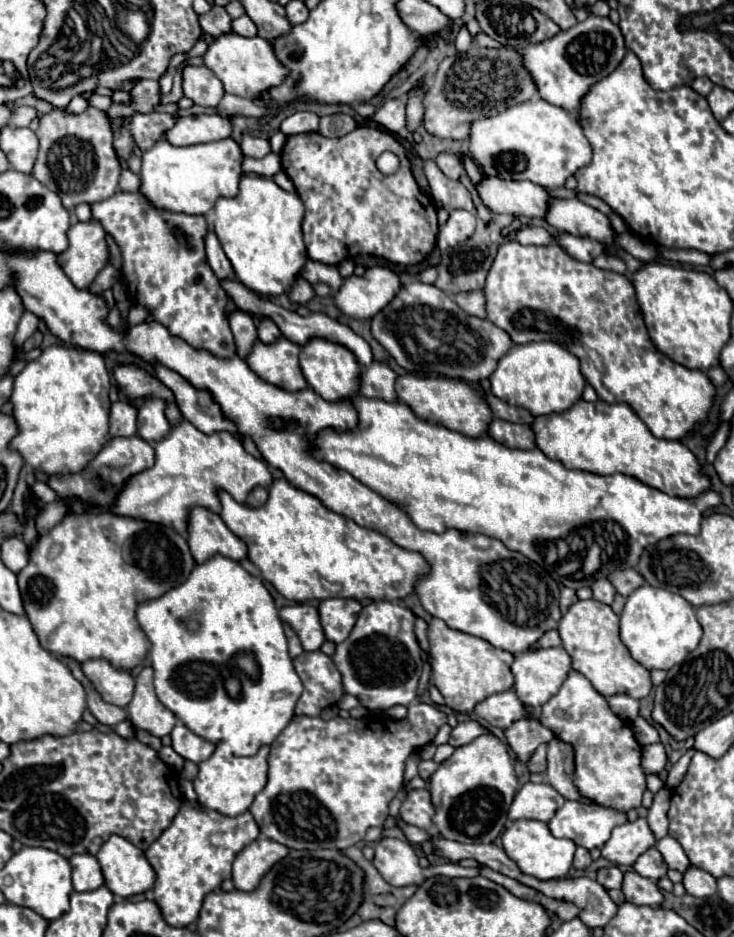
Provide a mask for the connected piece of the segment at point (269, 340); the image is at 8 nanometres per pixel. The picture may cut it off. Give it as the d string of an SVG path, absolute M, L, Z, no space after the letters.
M263 318L261 326L257 328L257 338L261 342L265 342L265 344L273 344L279 336L281 336L281 332L279 332L277 324L273 320L269 320L269 318Z

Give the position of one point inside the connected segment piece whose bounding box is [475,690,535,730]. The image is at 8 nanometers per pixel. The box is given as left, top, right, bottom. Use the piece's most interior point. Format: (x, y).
(500, 710)

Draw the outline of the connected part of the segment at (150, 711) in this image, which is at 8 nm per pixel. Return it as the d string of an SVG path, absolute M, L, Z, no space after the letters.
M143 668L137 676L135 694L127 706L127 714L135 728L147 730L159 738L169 734L177 724L177 716L171 710L167 710L155 694L151 668Z

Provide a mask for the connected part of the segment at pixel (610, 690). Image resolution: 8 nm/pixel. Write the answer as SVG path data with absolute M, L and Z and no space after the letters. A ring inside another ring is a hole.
M597 600L575 602L561 618L559 634L563 648L573 658L573 670L581 672L605 698L627 694L635 700L641 700L651 692L651 672L645 670L641 662L633 662L633 658L629 658L629 650L625 650L625 644L619 638L619 616L611 610L611 606Z

